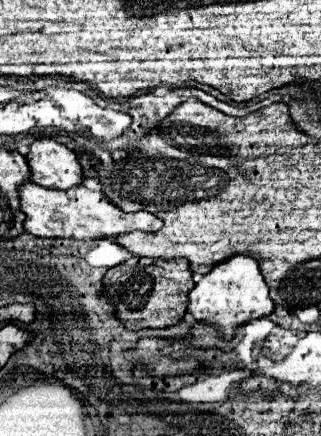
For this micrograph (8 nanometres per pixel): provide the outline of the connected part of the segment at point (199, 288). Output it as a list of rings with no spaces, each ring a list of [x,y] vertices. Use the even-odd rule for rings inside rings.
[[[237,254],[221,264],[217,264],[211,272],[207,272],[195,288],[189,292],[189,306],[187,312],[195,316],[195,320],[203,320],[207,324],[215,324],[221,328],[221,334],[229,340],[235,334],[235,328],[255,320],[269,316],[273,312],[275,304],[269,298],[269,288],[263,280],[259,262],[251,256]]]

